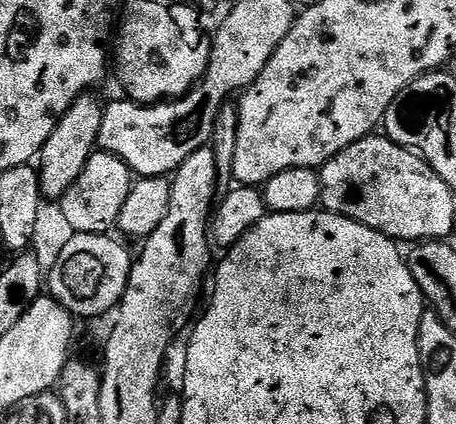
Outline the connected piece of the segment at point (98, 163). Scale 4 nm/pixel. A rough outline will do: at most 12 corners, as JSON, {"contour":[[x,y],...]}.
{"contour":[[92,154],[61,200],[76,234],[114,231],[132,170]]}

